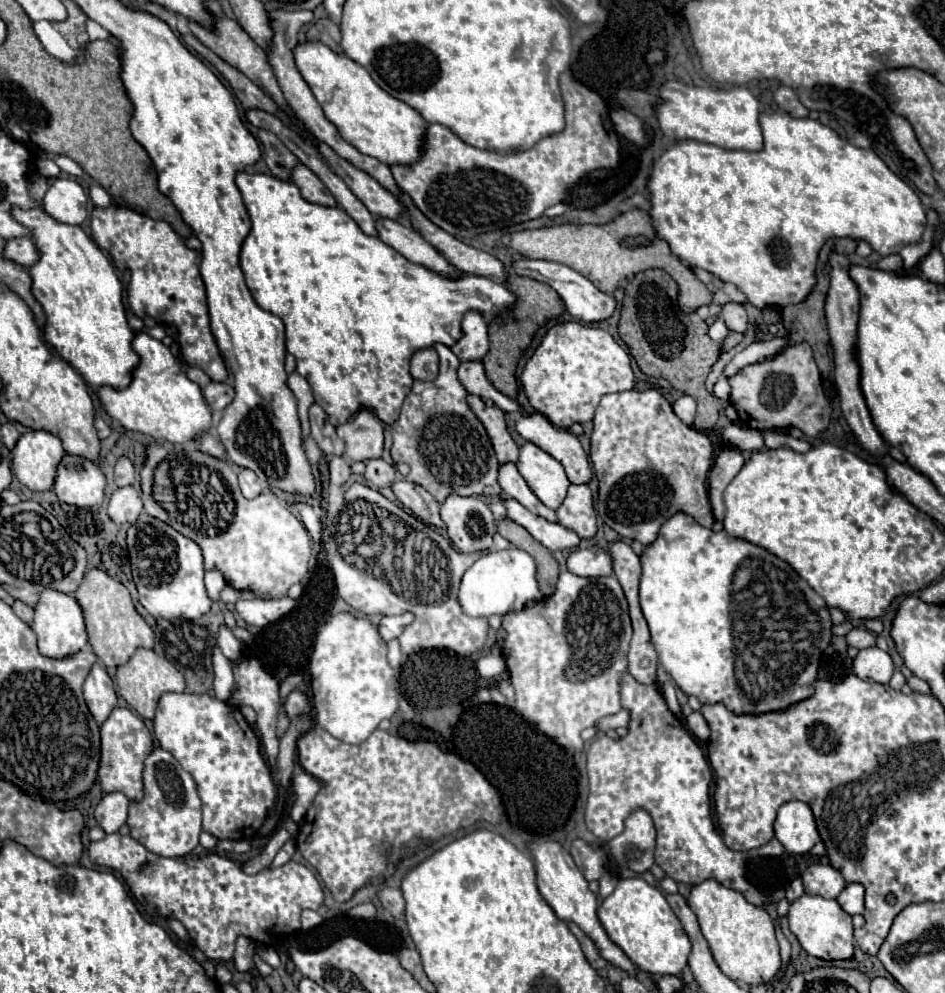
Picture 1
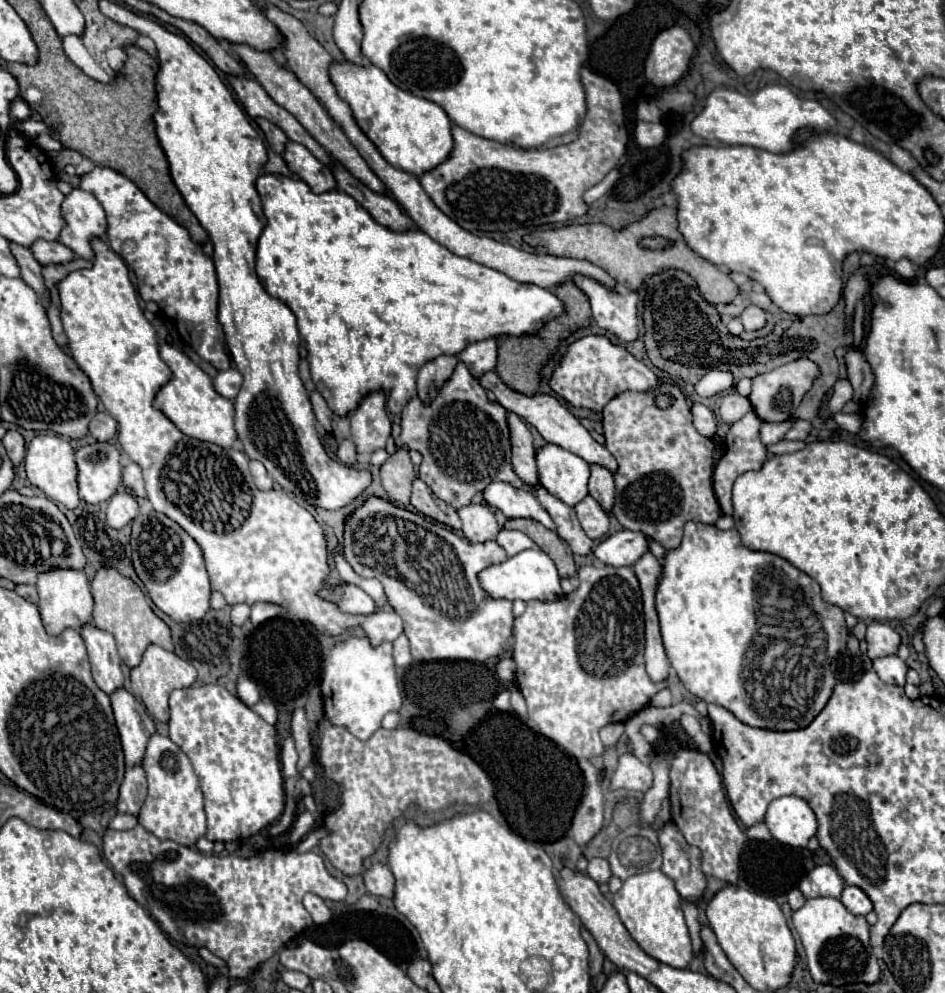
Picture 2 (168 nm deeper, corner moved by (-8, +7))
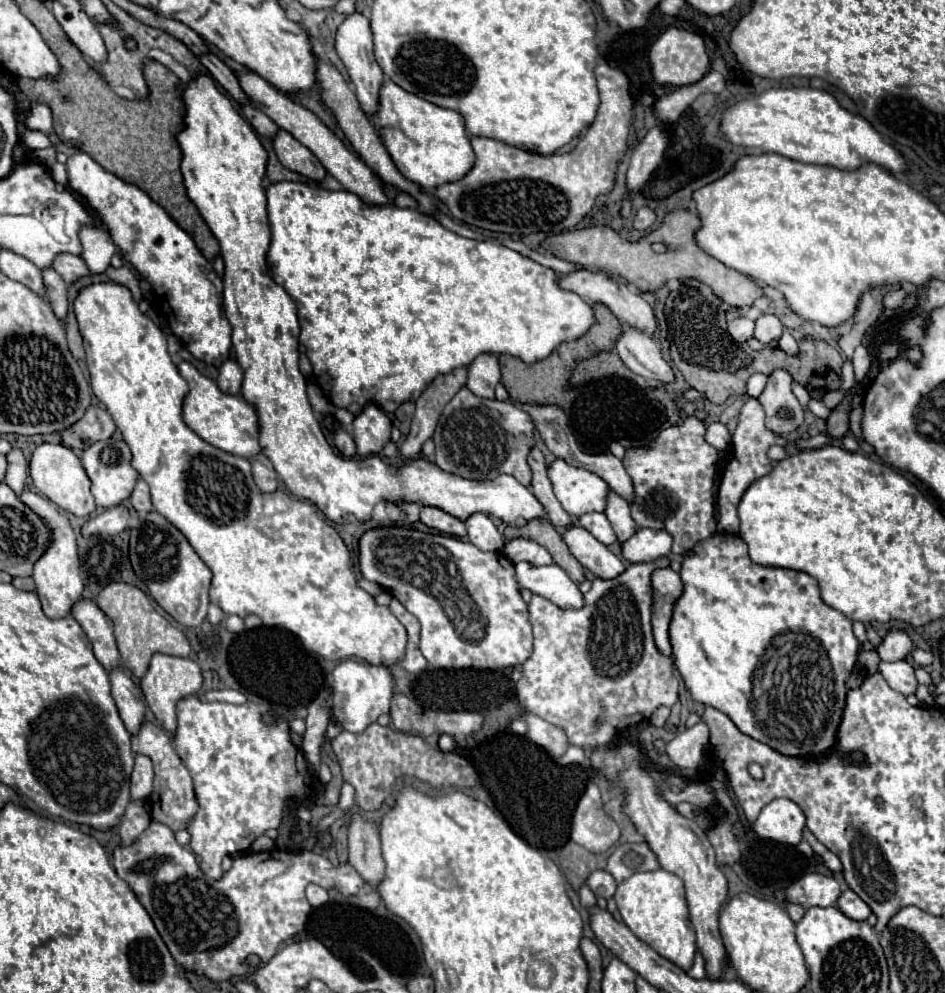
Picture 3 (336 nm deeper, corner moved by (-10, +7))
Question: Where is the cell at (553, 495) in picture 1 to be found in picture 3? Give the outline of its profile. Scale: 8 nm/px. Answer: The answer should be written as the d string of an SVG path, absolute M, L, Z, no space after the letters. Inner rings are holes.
M556 458L548 466L548 478L556 498L570 516L578 518L586 512L604 512L608 484L594 472L570 466L562 458Z

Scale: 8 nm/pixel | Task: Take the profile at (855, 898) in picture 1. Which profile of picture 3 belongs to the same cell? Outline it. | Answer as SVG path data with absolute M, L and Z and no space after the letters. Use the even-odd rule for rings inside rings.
M844 890L838 898L838 908L852 920L866 920L870 916L870 906L854 892L854 890Z

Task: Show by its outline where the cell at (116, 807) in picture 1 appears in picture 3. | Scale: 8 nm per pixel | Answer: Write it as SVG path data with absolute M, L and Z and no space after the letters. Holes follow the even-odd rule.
M136 756L136 764L132 770L132 780L130 780L130 800L146 800L152 792L152 762L146 756Z

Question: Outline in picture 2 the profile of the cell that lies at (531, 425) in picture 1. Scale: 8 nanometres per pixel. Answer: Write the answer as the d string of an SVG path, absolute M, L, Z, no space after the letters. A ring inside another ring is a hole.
M590 466L590 468L592 468L590 482L588 482L590 496L594 500L598 500L598 504L602 506L602 510L606 514L610 514L612 506L614 506L614 492L616 492L614 476L610 474L610 470L606 470L602 466Z

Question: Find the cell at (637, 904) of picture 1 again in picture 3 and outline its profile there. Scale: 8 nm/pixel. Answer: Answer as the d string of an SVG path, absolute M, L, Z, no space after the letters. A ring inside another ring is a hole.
M666 870L654 872L636 872L628 880L618 884L614 894L618 904L618 912L624 924L652 950L656 950L662 958L674 962L682 970L690 970L694 954L696 954L696 934L688 918L688 906L684 898L682 880Z

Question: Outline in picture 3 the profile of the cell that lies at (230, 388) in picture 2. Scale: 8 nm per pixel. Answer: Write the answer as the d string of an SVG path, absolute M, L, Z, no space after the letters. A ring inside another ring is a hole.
M228 360L222 364L220 376L218 376L218 388L224 394L238 394L242 388L242 380L244 380L244 372L234 360Z

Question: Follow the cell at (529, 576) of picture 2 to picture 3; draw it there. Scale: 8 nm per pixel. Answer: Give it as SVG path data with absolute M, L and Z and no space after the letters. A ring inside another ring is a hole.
M518 562L516 580L522 590L530 590L560 608L580 608L584 606L582 592L578 590L576 582L568 578L568 574L558 564L536 566L530 562Z

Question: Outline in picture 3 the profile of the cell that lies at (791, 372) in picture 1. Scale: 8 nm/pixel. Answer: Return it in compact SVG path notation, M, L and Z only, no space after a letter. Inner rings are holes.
M776 370L768 376L768 384L758 398L766 412L766 426L776 434L790 434L804 422L804 410L792 392L792 384L792 374Z

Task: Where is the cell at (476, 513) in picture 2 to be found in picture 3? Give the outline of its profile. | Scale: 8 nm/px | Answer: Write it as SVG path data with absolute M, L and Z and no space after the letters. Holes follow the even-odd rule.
M478 512L478 514L472 514L470 518L466 518L464 524L468 530L468 538L474 546L478 546L480 550L486 550L486 552L502 552L504 536L498 532L498 528L490 520L490 516Z

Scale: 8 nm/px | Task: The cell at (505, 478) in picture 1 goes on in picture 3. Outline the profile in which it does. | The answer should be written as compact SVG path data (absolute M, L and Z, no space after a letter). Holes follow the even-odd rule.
M576 522L564 528L562 540L568 544L572 556L594 576L616 578L626 568L616 554L612 554L602 542L598 542L588 530L580 528Z

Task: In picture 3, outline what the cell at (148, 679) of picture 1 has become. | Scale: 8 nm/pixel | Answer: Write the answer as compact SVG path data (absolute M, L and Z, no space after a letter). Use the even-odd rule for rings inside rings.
M154 654L148 672L142 676L140 680L144 698L150 706L150 710L154 712L156 720L160 722L160 726L164 726L168 732L176 730L176 702L184 696L196 694L202 686L202 672L198 668L198 664L190 658L178 658L178 656L170 656L170 654Z

